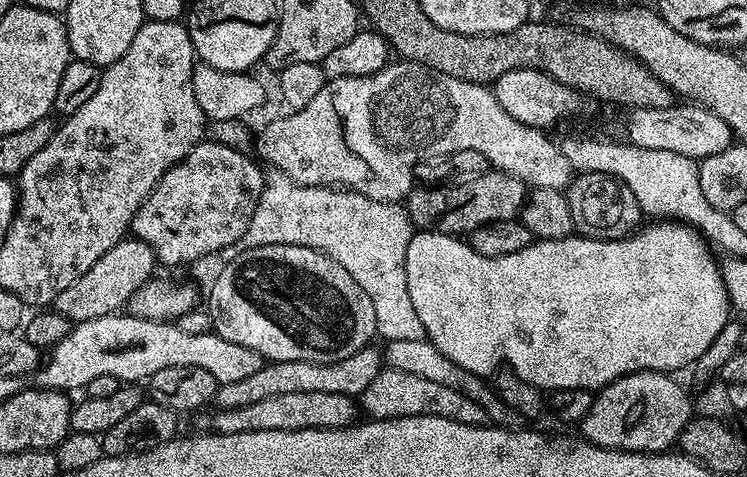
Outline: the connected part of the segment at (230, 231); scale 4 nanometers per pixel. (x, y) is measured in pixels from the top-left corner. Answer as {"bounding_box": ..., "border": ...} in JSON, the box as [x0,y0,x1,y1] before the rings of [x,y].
{"bounding_box":[131,138,266,265],"border":[[[211,138],[201,140],[194,146],[194,150],[190,150],[185,160],[162,174],[158,186],[154,186],[148,200],[142,202],[138,214],[134,214],[131,235],[146,242],[154,250],[161,265],[192,264],[203,256],[215,257],[226,246],[238,242],[238,238],[246,234],[250,218],[254,218],[254,210],[266,183],[266,174],[260,170],[261,165],[255,159],[252,161],[246,153],[247,151],[220,144]]]}

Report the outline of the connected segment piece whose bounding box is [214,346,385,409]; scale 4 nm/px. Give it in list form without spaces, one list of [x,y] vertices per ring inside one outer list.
[[[369,346],[342,358],[338,362],[265,362],[250,378],[242,382],[230,382],[217,387],[214,401],[217,409],[250,406],[253,402],[262,402],[265,398],[275,398],[278,394],[346,394],[353,398],[363,397],[366,386],[378,378],[380,369],[385,367],[381,349]]]

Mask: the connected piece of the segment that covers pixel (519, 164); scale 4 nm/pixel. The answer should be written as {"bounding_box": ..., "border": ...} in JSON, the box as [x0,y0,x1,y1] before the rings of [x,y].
{"bounding_box":[259,59,574,202],"border":[[[401,59],[398,63],[390,62],[378,74],[366,74],[365,76],[347,76],[346,78],[325,79],[322,90],[318,90],[318,95],[308,103],[307,106],[289,111],[289,116],[280,116],[277,120],[272,120],[260,132],[260,156],[259,159],[265,165],[273,164],[275,171],[281,176],[288,176],[296,184],[305,184],[315,188],[325,186],[339,186],[350,192],[357,192],[366,198],[375,200],[391,200],[400,202],[405,199],[410,185],[413,183],[412,171],[416,164],[423,160],[436,160],[439,156],[452,156],[455,152],[477,152],[480,156],[485,156],[489,160],[493,169],[501,172],[509,172],[511,176],[516,176],[522,183],[527,184],[529,189],[534,188],[558,188],[567,189],[572,182],[574,170],[570,162],[566,160],[566,154],[562,154],[559,143],[554,142],[548,137],[547,131],[539,128],[531,128],[528,124],[518,122],[498,106],[498,98],[491,87],[474,82],[466,82],[462,78],[450,78],[450,74],[442,74],[442,70],[430,70],[430,66],[416,64],[412,60]]]}

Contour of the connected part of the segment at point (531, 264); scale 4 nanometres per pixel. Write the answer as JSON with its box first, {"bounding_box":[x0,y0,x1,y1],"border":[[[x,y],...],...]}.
{"bounding_box":[406,222,730,390],"border":[[[652,222],[621,240],[592,240],[588,236],[573,234],[561,240],[537,239],[526,250],[518,254],[506,254],[502,258],[486,258],[472,249],[471,244],[455,236],[441,232],[417,231],[406,250],[406,270],[410,298],[414,301],[414,311],[422,321],[424,335],[434,346],[446,354],[447,358],[462,366],[465,371],[481,378],[493,375],[501,366],[507,366],[518,378],[526,378],[536,388],[555,390],[557,388],[591,388],[599,390],[610,382],[622,378],[631,372],[675,373],[675,368],[695,365],[696,359],[718,338],[718,330],[726,326],[730,318],[730,305],[726,286],[722,282],[720,265],[707,240],[696,231],[681,222]]]}

